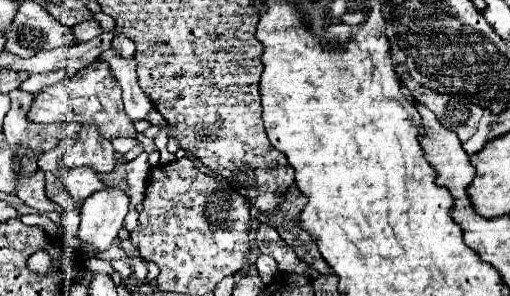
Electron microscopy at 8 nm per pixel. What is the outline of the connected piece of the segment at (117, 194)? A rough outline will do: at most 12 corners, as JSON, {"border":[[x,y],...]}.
{"border":[[107,185],[81,207],[79,241],[105,251],[129,197]]}

